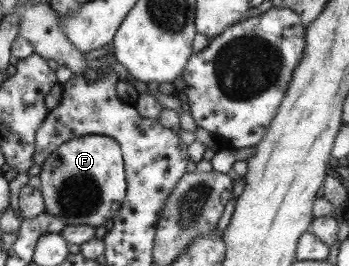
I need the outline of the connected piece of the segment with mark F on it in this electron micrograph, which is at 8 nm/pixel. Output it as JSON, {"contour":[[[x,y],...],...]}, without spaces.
{"contour":[[[85,135],[72,137],[61,143],[49,156],[43,165],[35,172],[39,176],[40,193],[44,202],[44,212],[56,216],[65,225],[98,227],[107,223],[117,215],[125,194],[125,177],[122,154],[113,138],[101,135]]]}

